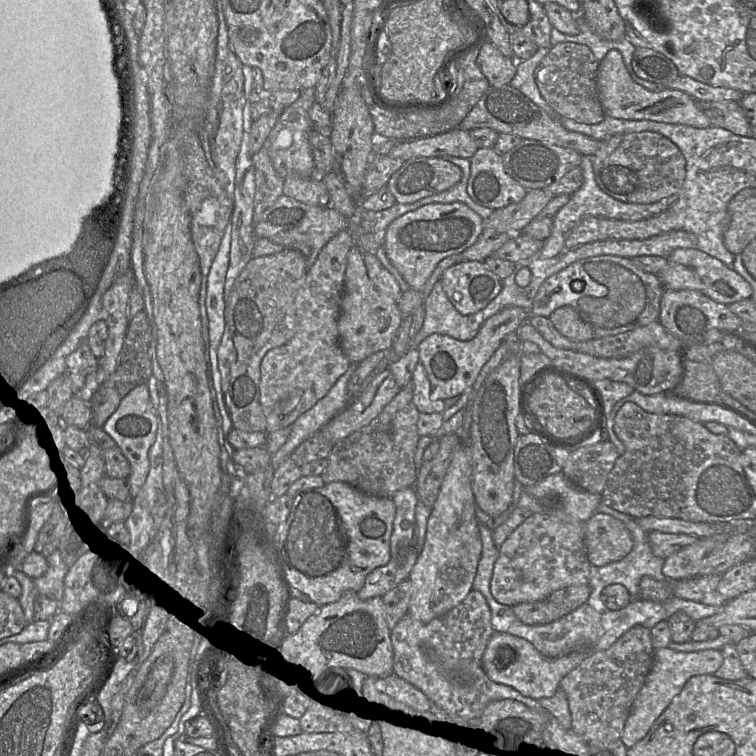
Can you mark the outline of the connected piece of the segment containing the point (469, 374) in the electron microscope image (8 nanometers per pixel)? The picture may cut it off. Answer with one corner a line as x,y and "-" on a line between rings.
509,306
487,319
477,335
469,341
460,341
447,335
432,334
417,347
419,362
430,382
430,399
445,400
459,397
473,386
482,367
510,334
528,321
530,314
518,306

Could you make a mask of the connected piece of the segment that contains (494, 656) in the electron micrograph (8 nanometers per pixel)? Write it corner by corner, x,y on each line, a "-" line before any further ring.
495,632
486,646
482,663
492,680
514,687
525,696
539,700
555,695
561,680
589,655
591,652
573,652
561,657
547,657
521,637
510,633

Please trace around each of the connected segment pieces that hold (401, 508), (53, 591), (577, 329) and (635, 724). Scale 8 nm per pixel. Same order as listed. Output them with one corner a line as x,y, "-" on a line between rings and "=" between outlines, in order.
407,487
402,489
394,494
391,499
395,504
396,512
390,538
390,560
386,565
374,569
367,575
364,586
357,592
361,600
383,597
402,581
409,579
419,556
415,522
415,507
419,498
415,488
=
58,549
46,557
48,569
46,573
33,580
37,595
45,595
61,602
64,594
64,578
69,567
63,562
=
570,306
556,309
549,316
549,320
561,335
572,341
582,342
594,338
592,328
=
669,647
655,650
654,664
646,681
636,696
625,722
620,739
631,748
645,737
654,722
678,695
687,681
695,675
714,674
723,663
720,649
680,652

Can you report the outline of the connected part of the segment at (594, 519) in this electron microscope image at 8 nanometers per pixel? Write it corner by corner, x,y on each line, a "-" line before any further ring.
596,512
585,523
585,547
591,565
605,566
627,556
634,547
634,540
622,521

